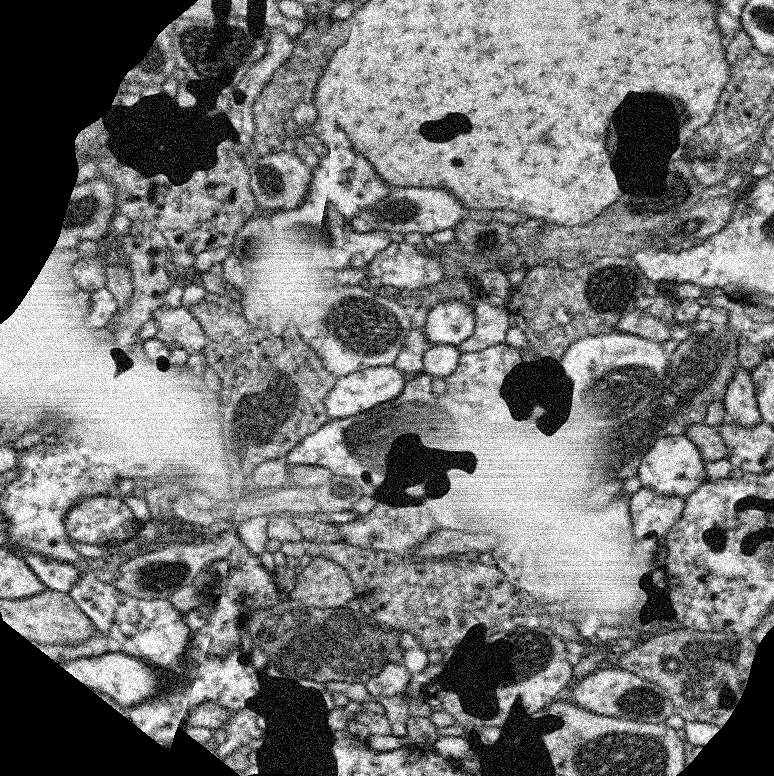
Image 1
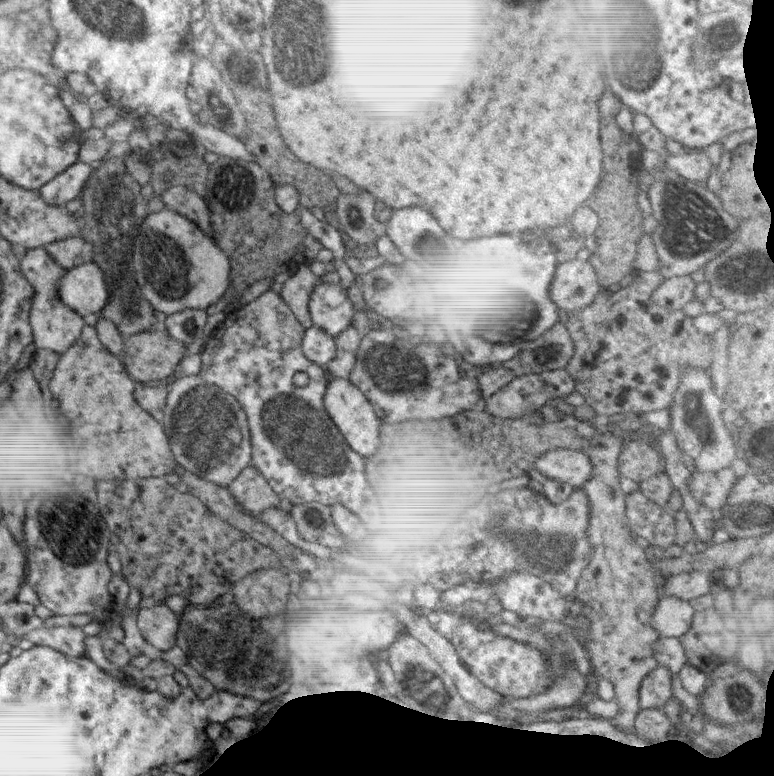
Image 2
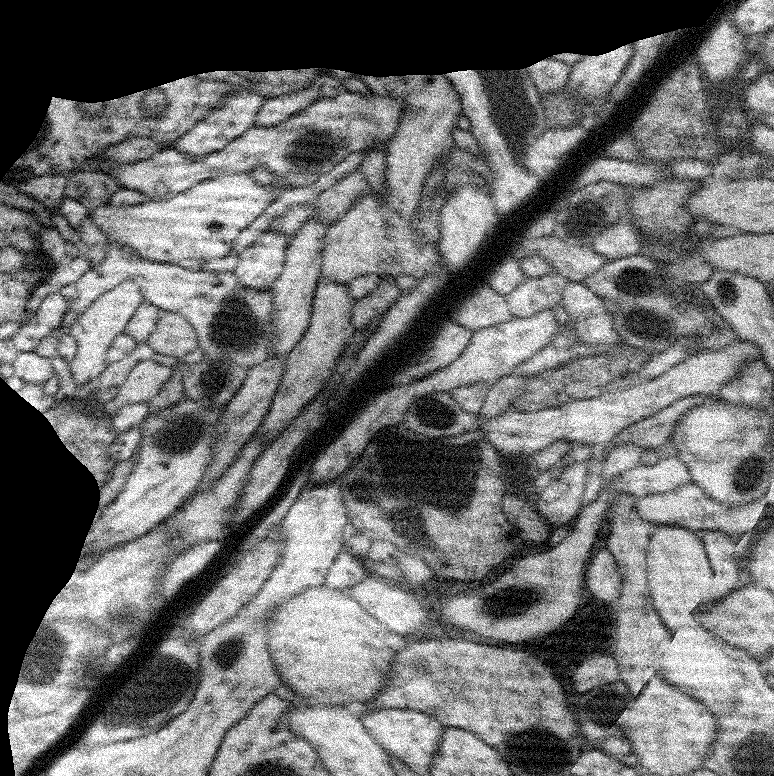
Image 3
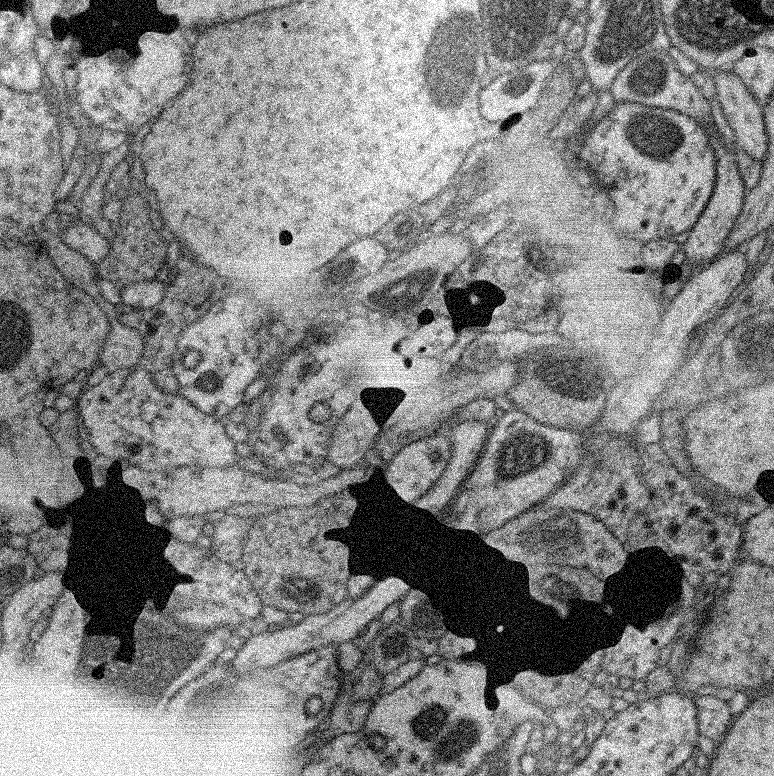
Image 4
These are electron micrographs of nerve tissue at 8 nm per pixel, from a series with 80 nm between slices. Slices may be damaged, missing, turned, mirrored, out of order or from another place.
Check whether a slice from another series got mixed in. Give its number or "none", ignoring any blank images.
3

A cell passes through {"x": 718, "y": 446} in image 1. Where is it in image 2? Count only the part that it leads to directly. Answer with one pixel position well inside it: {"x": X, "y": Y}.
{"x": 67, "y": 253}

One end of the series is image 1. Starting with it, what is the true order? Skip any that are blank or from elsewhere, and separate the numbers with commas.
1, 2, 4

